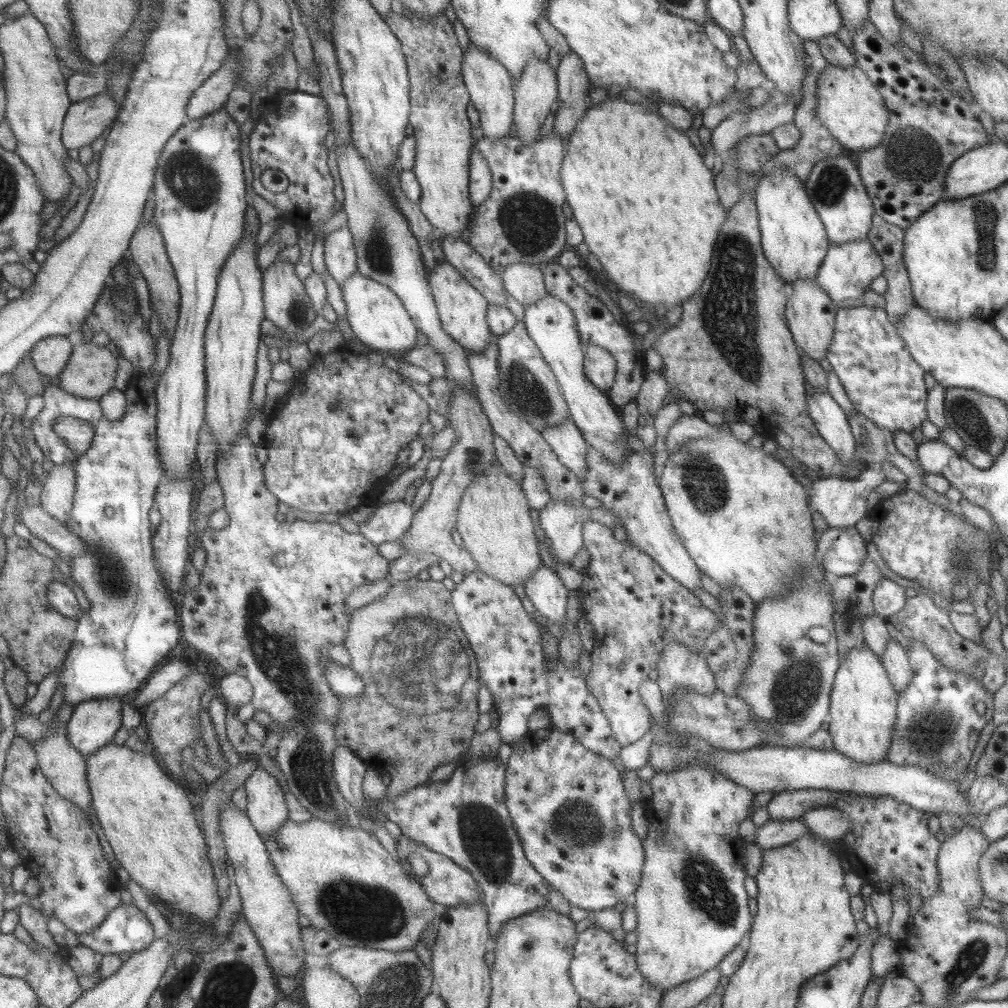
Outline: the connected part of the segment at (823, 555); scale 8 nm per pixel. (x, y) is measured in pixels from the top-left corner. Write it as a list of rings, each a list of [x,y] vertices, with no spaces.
[[[854,526],[847,528],[827,527],[823,532],[818,533],[819,537],[816,542],[816,550],[821,561],[822,568],[831,577],[851,576],[859,570],[864,561],[866,551],[866,541],[855,530]]]

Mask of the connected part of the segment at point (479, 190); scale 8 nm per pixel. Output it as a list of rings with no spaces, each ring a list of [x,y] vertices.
[[[472,146],[469,153],[468,189],[473,208],[487,198],[491,187],[491,171],[487,168],[487,164],[483,162],[481,153]]]

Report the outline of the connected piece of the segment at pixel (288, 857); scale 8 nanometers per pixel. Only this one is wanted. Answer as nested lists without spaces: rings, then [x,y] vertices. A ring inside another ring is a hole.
[[[311,818],[305,822],[293,822],[287,819],[281,828],[274,832],[270,838],[265,840],[266,851],[269,852],[271,863],[274,864],[275,871],[278,872],[279,878],[285,884],[290,892],[295,907],[298,908],[299,914],[309,920],[309,925],[313,928],[324,930],[333,935],[343,946],[358,946],[361,948],[372,948],[375,950],[411,950],[420,940],[422,932],[429,927],[429,923],[437,922],[438,916],[433,913],[433,901],[422,891],[421,886],[417,884],[415,878],[409,878],[403,870],[397,859],[393,860],[391,856],[380,846],[376,836],[367,833],[358,827],[348,827],[345,824],[335,825],[323,822],[322,820]]]

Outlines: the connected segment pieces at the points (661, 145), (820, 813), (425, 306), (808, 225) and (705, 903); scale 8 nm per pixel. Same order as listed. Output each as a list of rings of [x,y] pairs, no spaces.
[[[616,97],[615,99],[607,98],[599,105],[589,104],[565,141],[566,150],[561,160],[560,181],[566,202],[570,206],[572,219],[581,229],[582,242],[587,245],[589,252],[597,258],[602,270],[606,272],[619,290],[624,290],[623,294],[628,295],[638,304],[653,307],[665,306],[667,310],[672,306],[679,306],[691,298],[699,290],[703,279],[710,270],[714,240],[721,230],[723,221],[727,218],[728,210],[726,211],[718,201],[719,197],[714,187],[714,176],[704,166],[702,157],[691,145],[688,137],[683,135],[683,131],[667,124],[657,112],[651,114],[650,111],[646,111],[637,103],[630,104]]]
[[[833,807],[812,808],[799,816],[799,819],[807,823],[812,834],[826,838],[827,841],[836,841],[845,836],[852,823]]]
[[[352,140],[347,144],[335,142],[334,146],[336,169],[344,194],[342,210],[346,214],[346,227],[351,233],[355,247],[356,271],[391,289],[401,301],[415,328],[427,337],[427,345],[432,346],[441,357],[445,366],[444,378],[448,384],[461,386],[465,393],[475,394],[475,385],[467,368],[467,350],[460,347],[441,326],[428,283],[428,271],[424,269],[418,242],[412,235],[407,221],[389,197],[389,193],[384,192],[374,182],[367,163],[357,152]]]
[[[784,167],[774,168],[758,180],[754,203],[761,250],[775,274],[790,286],[796,278],[815,278],[829,244],[803,182]]]
[[[704,762],[680,764],[673,770],[655,773],[648,782],[651,797],[644,800],[647,817],[646,837],[641,840],[644,862],[640,882],[633,897],[636,913],[637,970],[659,991],[669,991],[715,968],[741,936],[750,930],[748,895],[744,888],[746,871],[737,851],[738,824],[750,818],[753,793],[704,766]]]

